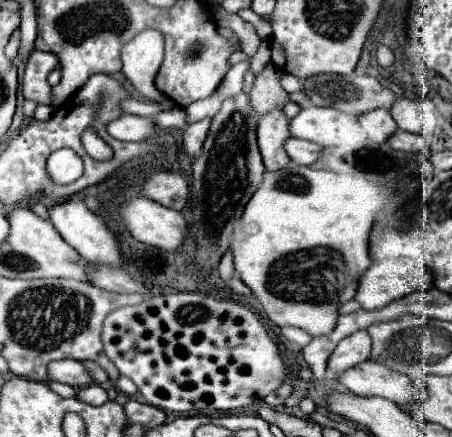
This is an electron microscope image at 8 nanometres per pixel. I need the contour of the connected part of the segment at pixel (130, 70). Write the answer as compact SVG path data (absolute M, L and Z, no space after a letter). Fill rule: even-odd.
M156 30L138 33L121 50L123 76L133 84L133 88L151 102L167 100L155 88L155 74L164 56L164 36Z

